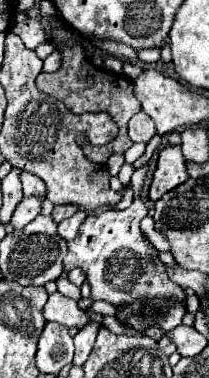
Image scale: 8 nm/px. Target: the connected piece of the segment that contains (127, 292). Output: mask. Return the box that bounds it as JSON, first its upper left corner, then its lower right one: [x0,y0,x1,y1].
[65,165,185,305]

